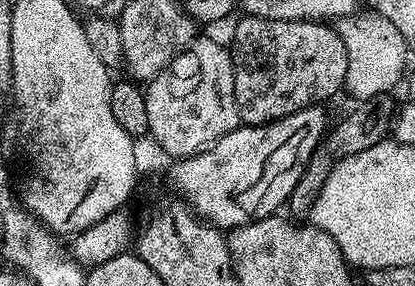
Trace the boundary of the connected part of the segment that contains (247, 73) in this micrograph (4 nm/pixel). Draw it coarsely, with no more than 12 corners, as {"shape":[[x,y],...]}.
{"shape":[[240,16],[245,125],[342,90],[346,45],[322,21]]}

